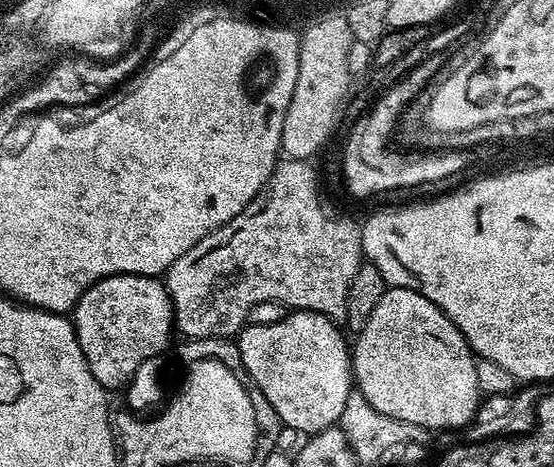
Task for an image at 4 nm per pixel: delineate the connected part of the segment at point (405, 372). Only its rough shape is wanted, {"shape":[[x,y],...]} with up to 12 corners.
{"shape":[[413,289],[354,336],[354,386],[432,433],[479,410],[477,356]]}

